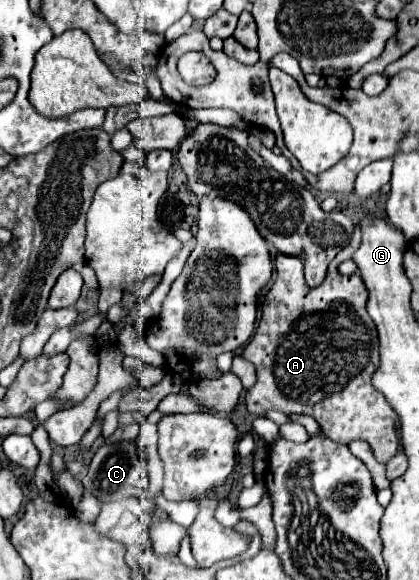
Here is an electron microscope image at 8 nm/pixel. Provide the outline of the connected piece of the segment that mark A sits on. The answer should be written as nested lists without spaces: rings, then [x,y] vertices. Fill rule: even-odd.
[[[277,255],[275,259],[275,269],[277,269],[277,277],[275,277],[275,283],[271,285],[271,289],[265,293],[263,301],[261,301],[261,321],[259,321],[259,327],[257,327],[257,333],[253,335],[253,339],[249,341],[249,345],[243,349],[241,357],[251,361],[255,365],[255,371],[257,371],[257,383],[247,391],[247,397],[245,397],[245,403],[247,403],[247,411],[255,417],[265,417],[267,411],[271,409],[277,409],[277,411],[283,411],[283,413],[295,413],[295,415],[311,415],[323,429],[323,433],[331,439],[331,441],[337,441],[337,443],[349,443],[353,439],[363,439],[369,443],[375,459],[379,463],[387,463],[397,451],[399,451],[399,437],[397,437],[397,413],[391,409],[391,405],[387,405],[385,397],[373,389],[371,385],[371,377],[375,373],[375,369],[379,367],[379,337],[377,337],[377,329],[375,329],[375,323],[373,319],[367,315],[367,287],[363,283],[363,279],[359,275],[341,275],[337,271],[337,265],[329,265],[327,269],[327,277],[325,281],[319,285],[319,287],[309,287],[305,283],[305,277],[303,277],[303,263],[297,259],[297,257],[289,257],[289,255]]]

